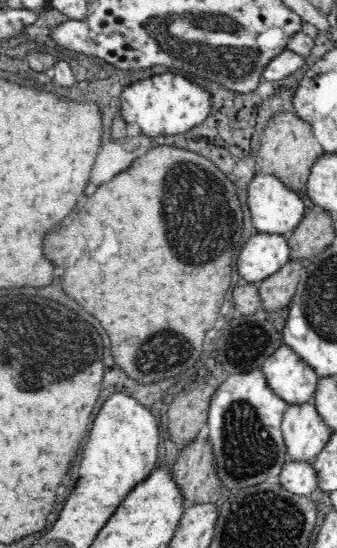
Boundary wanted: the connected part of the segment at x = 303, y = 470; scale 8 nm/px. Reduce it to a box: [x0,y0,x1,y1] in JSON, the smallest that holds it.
[276,461,317,497]

